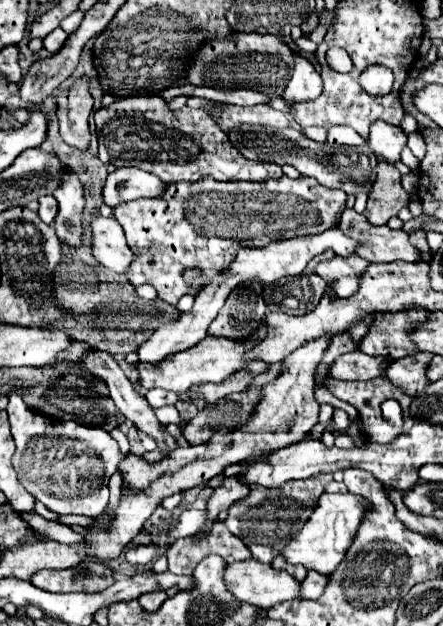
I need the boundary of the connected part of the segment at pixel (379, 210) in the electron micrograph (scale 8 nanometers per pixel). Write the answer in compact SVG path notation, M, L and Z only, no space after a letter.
M379 162L377 180L367 200L365 218L373 226L381 226L387 224L389 218L397 216L399 210L405 208L407 204L409 204L409 194L401 186L401 172L387 162Z

